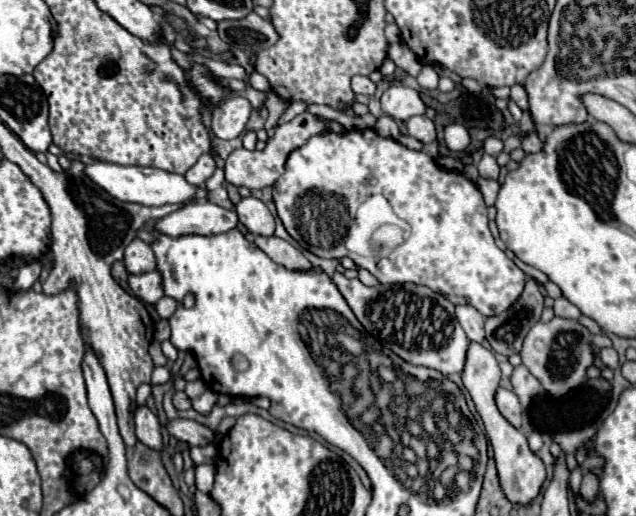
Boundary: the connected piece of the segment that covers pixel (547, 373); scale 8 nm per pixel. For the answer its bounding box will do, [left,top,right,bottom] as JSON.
[520,316,598,398]

